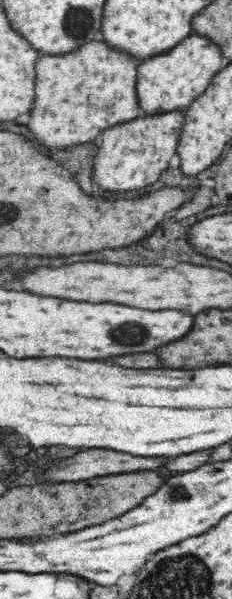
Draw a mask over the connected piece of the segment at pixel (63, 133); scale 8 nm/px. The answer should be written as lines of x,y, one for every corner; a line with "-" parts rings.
88,41
82,47
62,55
42,55
36,63
36,101
30,117
30,129
44,145
62,147
94,139
100,129
118,123
120,119
134,119
144,115
136,89
138,61
124,49
110,47
106,41

